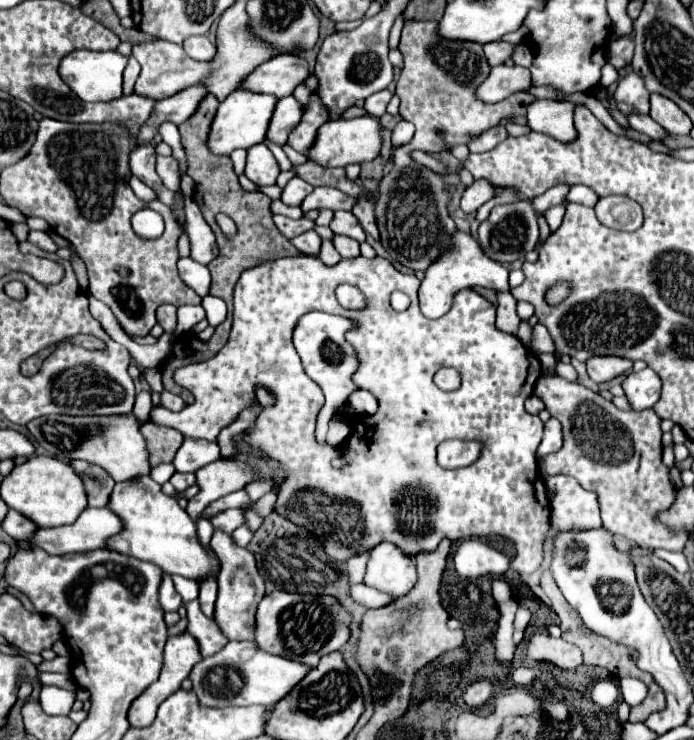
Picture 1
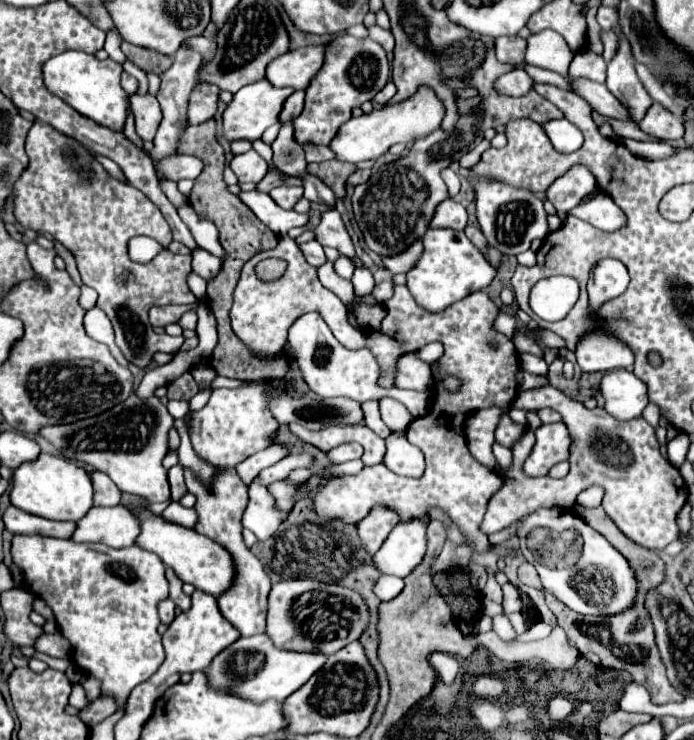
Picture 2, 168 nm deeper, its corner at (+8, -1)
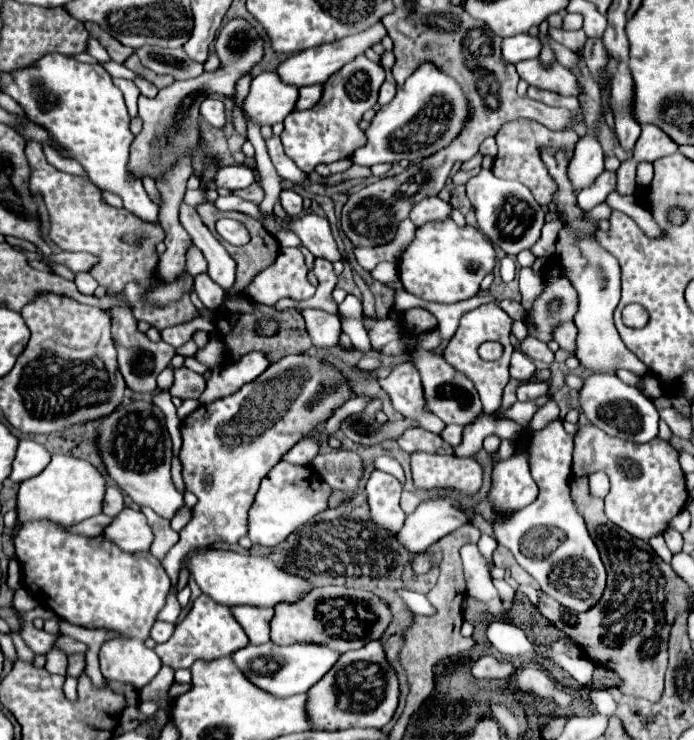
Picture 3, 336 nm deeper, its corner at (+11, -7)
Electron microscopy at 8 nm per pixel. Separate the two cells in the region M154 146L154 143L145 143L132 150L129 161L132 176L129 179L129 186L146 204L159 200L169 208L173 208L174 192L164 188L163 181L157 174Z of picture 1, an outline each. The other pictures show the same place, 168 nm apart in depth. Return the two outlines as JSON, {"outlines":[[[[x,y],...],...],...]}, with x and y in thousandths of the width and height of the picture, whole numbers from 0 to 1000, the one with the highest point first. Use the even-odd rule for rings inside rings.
{"outlines":[[[[209,193],[196,197],[187,209],[187,228],[202,245],[215,251],[226,262],[226,268],[244,281],[251,280],[251,259],[236,254],[225,231],[225,205],[222,193]]],[[[190,236],[186,243],[186,251],[192,255],[192,261],[195,261],[202,270],[207,272],[207,274],[215,276],[215,273],[228,270],[226,262],[220,255],[209,250],[209,247],[202,245],[195,236]]]]}

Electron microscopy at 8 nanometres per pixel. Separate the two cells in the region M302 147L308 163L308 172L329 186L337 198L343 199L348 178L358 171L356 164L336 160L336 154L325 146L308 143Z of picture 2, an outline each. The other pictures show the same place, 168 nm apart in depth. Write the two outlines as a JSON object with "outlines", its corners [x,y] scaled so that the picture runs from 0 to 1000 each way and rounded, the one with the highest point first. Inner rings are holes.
{"outlines":[[[[444,196],[435,197],[442,220],[463,220],[484,215],[484,208],[477,204],[477,200],[461,196]]],[[[484,215],[463,220],[444,220],[442,230],[447,235],[461,241],[490,269],[494,269],[499,264],[501,241],[516,231],[513,222],[497,220]]]]}

